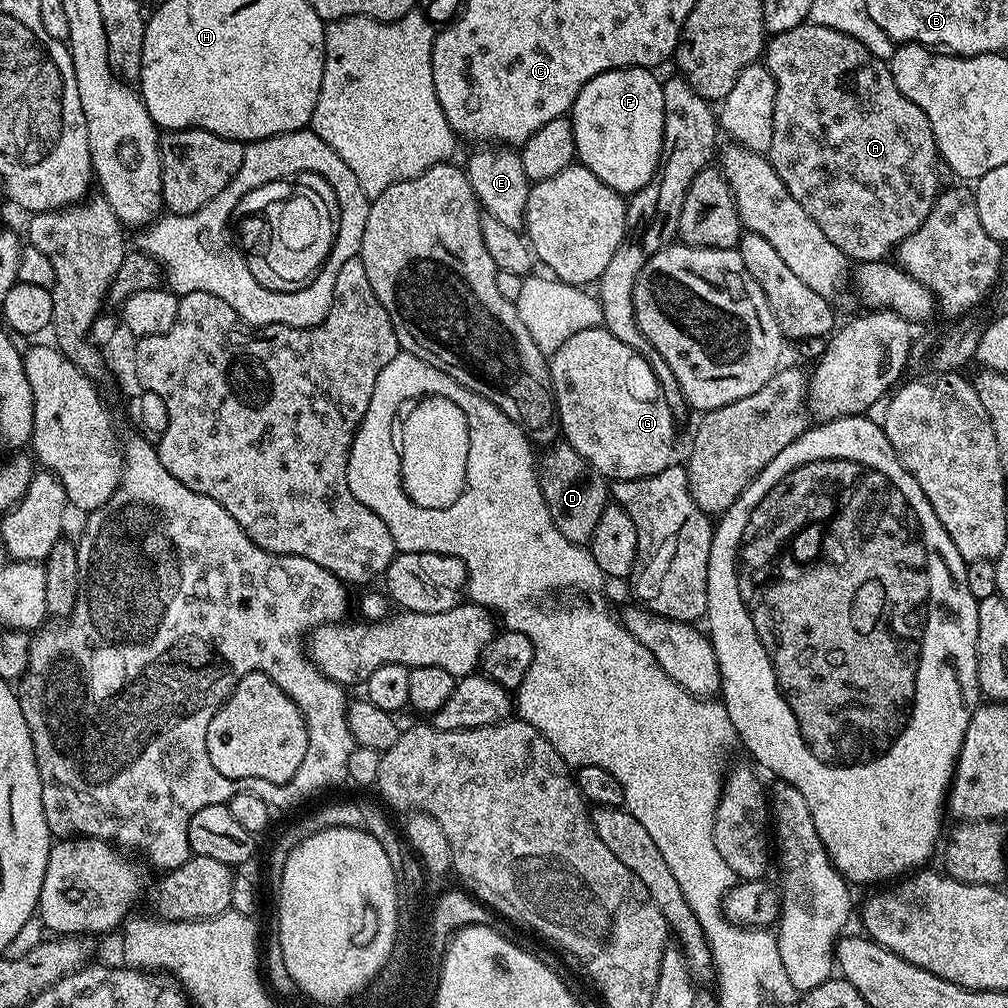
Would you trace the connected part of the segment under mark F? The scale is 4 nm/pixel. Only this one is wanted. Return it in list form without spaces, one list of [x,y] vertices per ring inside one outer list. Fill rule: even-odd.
[[[615,68],[590,78],[572,103],[576,160],[625,198],[641,192],[660,164],[664,85],[656,75],[650,68]]]

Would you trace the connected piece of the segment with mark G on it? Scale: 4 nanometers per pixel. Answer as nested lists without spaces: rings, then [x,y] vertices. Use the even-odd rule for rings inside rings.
[[[601,326],[590,330],[578,330],[578,334],[574,334],[574,338],[562,342],[559,350],[551,353],[550,367],[552,369],[552,395],[556,397],[559,431],[567,444],[574,450],[578,450],[578,454],[582,454],[582,458],[586,458],[586,462],[590,462],[590,466],[594,466],[594,470],[598,470],[609,481],[637,480],[658,474],[673,464],[672,451],[676,448],[676,424],[678,424],[678,420],[677,417],[673,416],[670,406],[666,402],[664,391],[660,388],[654,370],[645,362],[640,353],[634,351],[630,346],[626,346],[626,342],[618,342],[618,338],[614,338],[614,334],[610,334],[607,328]]]

